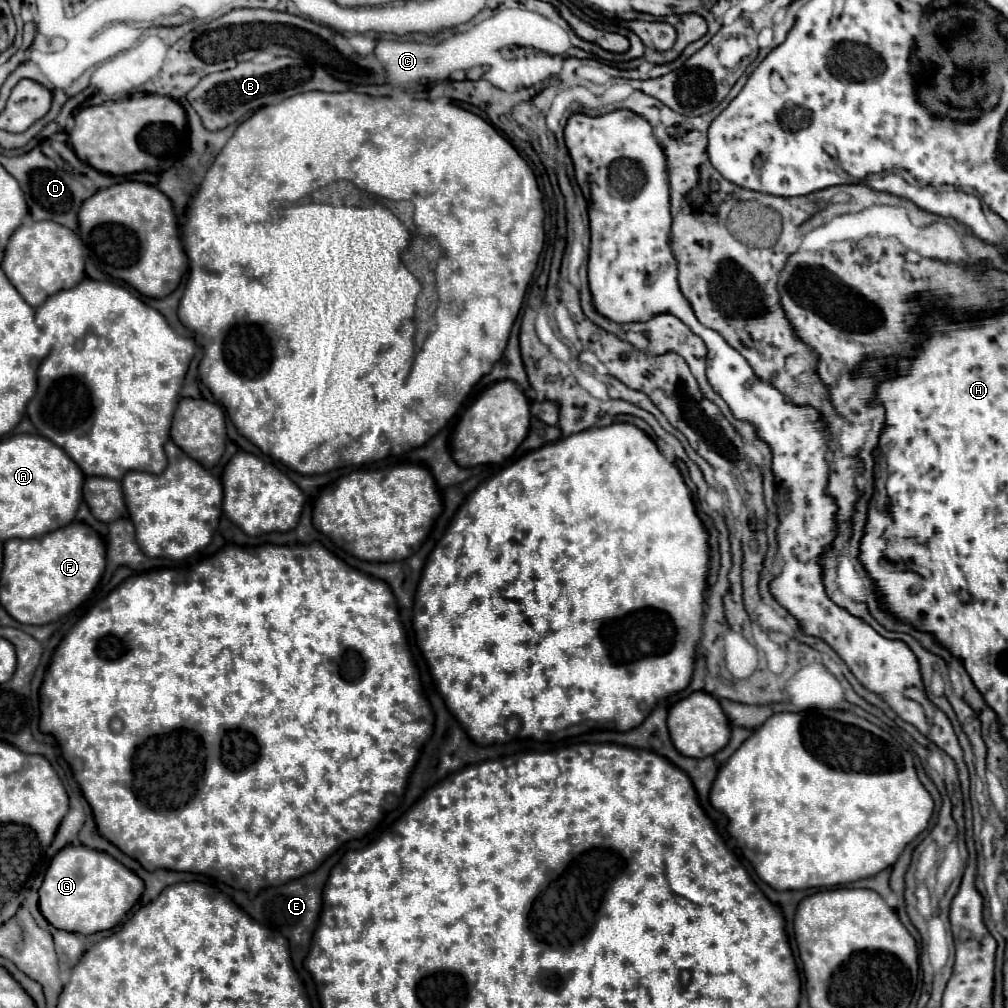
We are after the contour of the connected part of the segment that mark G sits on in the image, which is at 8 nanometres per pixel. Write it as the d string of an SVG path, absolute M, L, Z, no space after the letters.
M67 845L51 859L39 889L39 909L53 927L89 935L115 927L133 909L141 893L141 877L111 855L85 845Z

